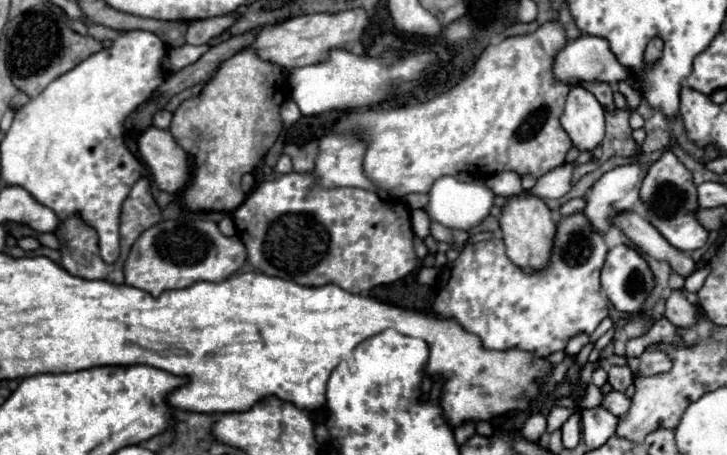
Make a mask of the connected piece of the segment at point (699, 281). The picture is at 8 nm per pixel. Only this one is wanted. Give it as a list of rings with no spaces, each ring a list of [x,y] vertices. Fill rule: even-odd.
[[[705,265],[703,269],[697,269],[693,275],[689,275],[689,277],[685,279],[685,289],[691,291],[691,293],[697,293],[697,291],[703,287],[709,271],[711,271],[711,265]]]

